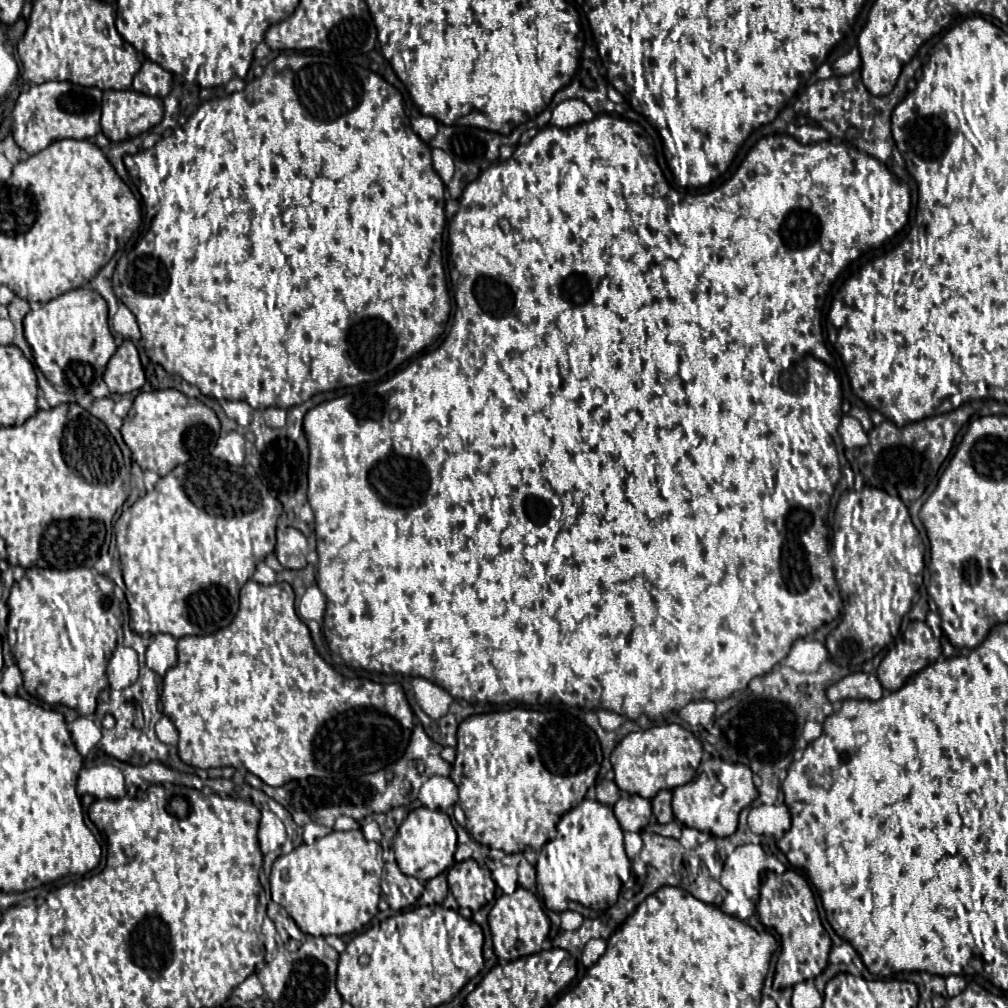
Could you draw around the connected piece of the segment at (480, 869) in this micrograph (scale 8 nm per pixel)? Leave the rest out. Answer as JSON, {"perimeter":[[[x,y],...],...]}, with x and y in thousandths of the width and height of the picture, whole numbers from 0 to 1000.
{"perimeter":[[[471,853],[452,855],[444,863],[444,879],[458,901],[476,903],[491,893],[492,877],[487,864]]]}

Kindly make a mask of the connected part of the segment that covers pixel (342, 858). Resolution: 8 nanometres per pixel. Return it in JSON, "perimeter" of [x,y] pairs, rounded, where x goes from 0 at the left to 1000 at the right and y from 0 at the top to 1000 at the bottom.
{"perimeter":[[[357,823],[349,825],[327,825],[312,837],[300,837],[288,847],[274,851],[268,867],[269,893],[278,897],[300,925],[310,929],[341,929],[357,925],[375,905],[377,893],[377,867],[381,861],[379,839],[372,834],[361,833]]]}

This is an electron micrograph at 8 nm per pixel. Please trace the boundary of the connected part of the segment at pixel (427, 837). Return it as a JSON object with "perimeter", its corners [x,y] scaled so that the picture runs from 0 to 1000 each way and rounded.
{"perimeter":[[[421,800],[405,808],[405,812],[399,815],[391,831],[391,847],[397,863],[415,873],[427,873],[444,863],[446,857],[450,857],[450,845],[452,845],[452,823],[444,808],[437,804],[425,804]]]}

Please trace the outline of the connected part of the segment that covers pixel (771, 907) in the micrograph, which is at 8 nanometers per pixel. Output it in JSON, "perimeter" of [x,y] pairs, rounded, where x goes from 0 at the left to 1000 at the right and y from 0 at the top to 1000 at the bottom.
{"perimeter":[[[780,863],[778,867],[762,865],[754,881],[754,893],[750,901],[752,913],[762,921],[768,919],[774,927],[776,944],[770,954],[768,980],[782,980],[796,972],[810,970],[821,958],[821,944],[825,939],[825,934],[813,915],[808,887],[798,869],[794,869],[788,863]]]}

